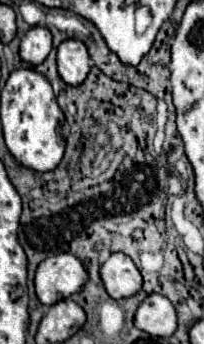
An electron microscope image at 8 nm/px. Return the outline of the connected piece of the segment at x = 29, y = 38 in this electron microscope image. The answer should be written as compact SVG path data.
M33 27L21 39L19 55L23 61L27 61L31 65L43 63L47 59L49 51L51 51L51 33L45 27Z

